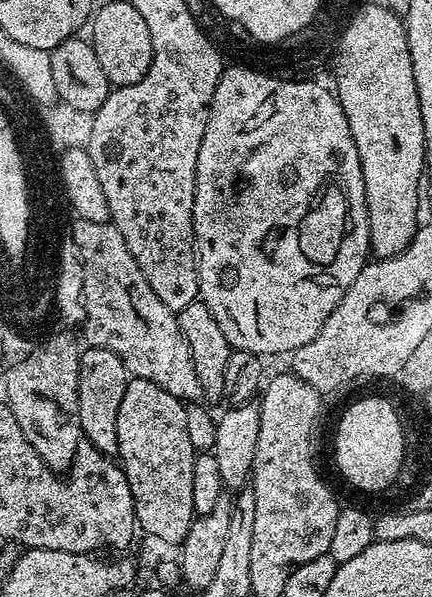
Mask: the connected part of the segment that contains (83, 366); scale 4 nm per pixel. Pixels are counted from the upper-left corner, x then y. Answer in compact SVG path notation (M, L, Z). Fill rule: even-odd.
M86 348L78 359L78 411L85 441L91 442L101 454L117 455L118 429L116 416L120 412L120 400L124 400L124 392L128 375L120 356L107 350Z

